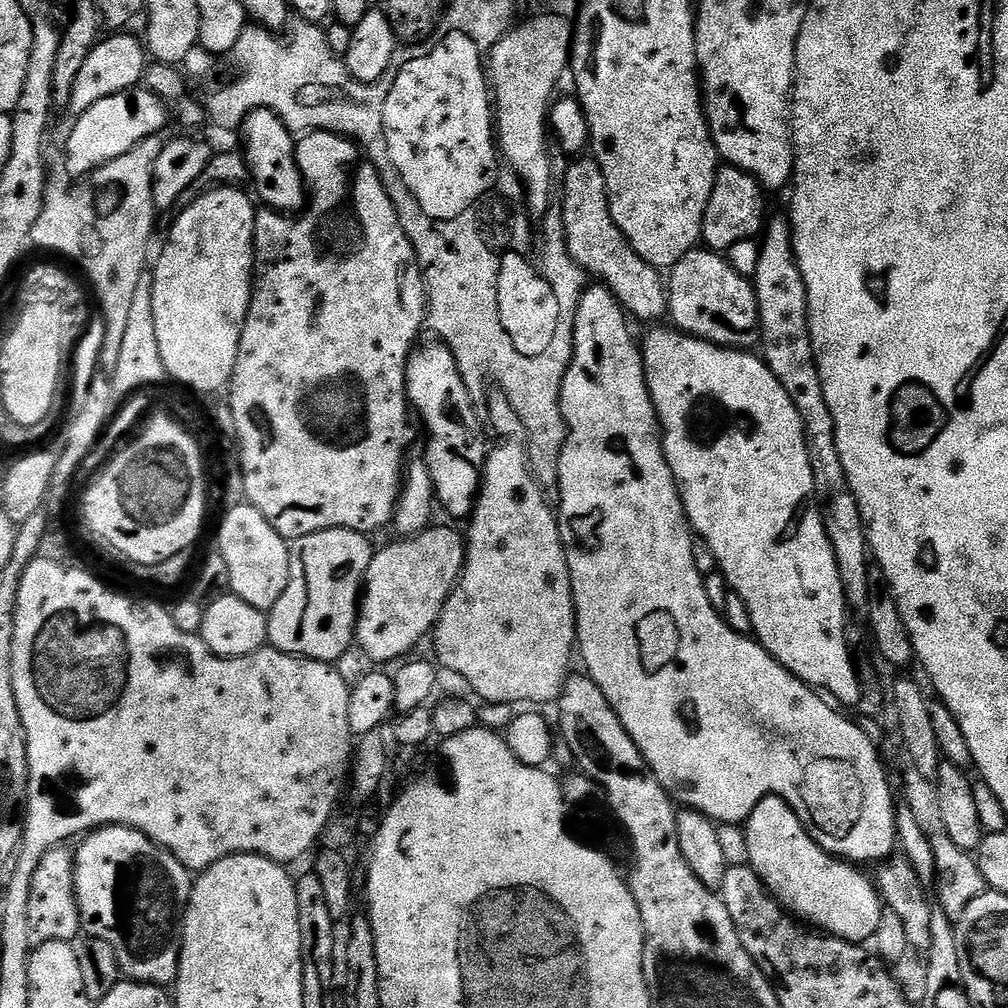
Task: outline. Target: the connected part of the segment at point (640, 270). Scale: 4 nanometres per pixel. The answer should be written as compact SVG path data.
M584 158L573 159L576 161L564 172L564 209L560 212L560 220L564 223L564 229L562 229L564 244L568 247L572 261L589 277L596 276L592 278L603 284L605 288L609 288L616 295L617 302L629 317L637 316L640 320L656 320L652 322L663 321L660 319L665 319L668 311L668 297L661 273L657 269L651 268L632 249L630 242L622 234L622 230L618 230L610 210L608 191L606 190L606 174L602 174L602 166L598 166L598 162L594 158L580 159Z

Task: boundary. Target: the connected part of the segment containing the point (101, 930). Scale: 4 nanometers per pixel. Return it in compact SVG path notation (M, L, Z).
M97 828L80 842L74 859L81 929L91 939L114 946L121 973L127 979L138 984L175 985L184 911L194 883L188 869L133 828Z

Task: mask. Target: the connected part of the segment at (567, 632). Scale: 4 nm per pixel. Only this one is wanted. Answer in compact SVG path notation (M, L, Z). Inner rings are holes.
M495 394L488 400L488 416L492 419L492 428L502 435L508 436L500 445L493 447L488 454L488 461L484 463L484 474L480 486L480 494L476 497L476 506L472 509L470 519L466 527L466 551L464 553L464 569L460 571L460 581L456 583L456 588L450 594L446 606L440 615L440 621L436 623L434 637L436 636L436 656L441 669L449 668L452 672L457 672L482 699L488 704L520 704L523 700L529 700L529 705L548 704L559 697L564 688L564 682L570 675L568 667L574 660L574 649L576 642L576 604L572 601L572 579L570 570L566 562L564 544L560 540L560 525L557 513L550 506L546 506L544 501L544 491L538 487L536 480L528 470L528 450L524 439L524 427L514 414L510 402L503 394Z

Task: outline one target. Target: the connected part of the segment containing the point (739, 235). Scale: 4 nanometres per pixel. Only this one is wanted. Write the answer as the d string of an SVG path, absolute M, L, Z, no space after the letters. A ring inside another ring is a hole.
M731 166L721 167L717 171L716 185L710 194L710 202L706 206L702 222L700 235L703 243L711 251L724 254L730 246L734 246L734 242L759 237L766 224L764 195L766 192L760 181L754 179L750 173Z

